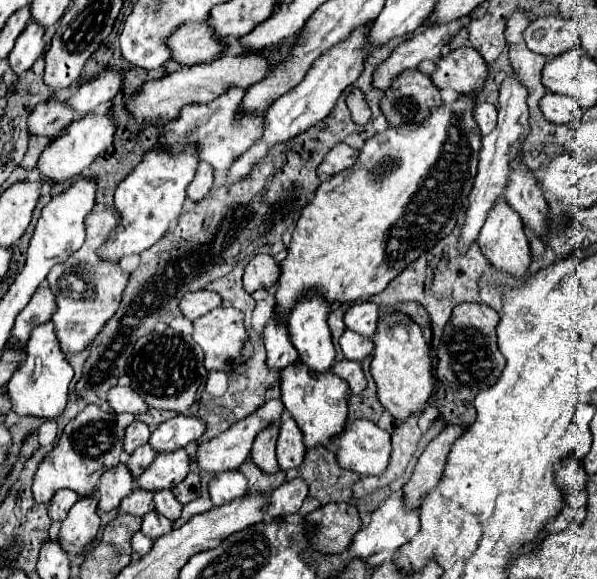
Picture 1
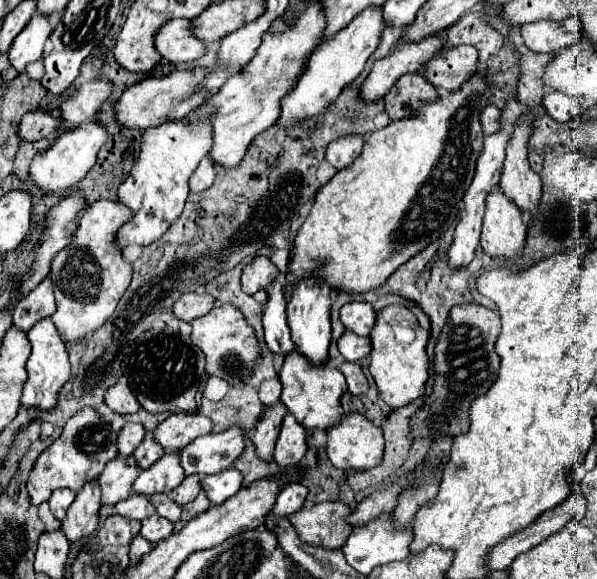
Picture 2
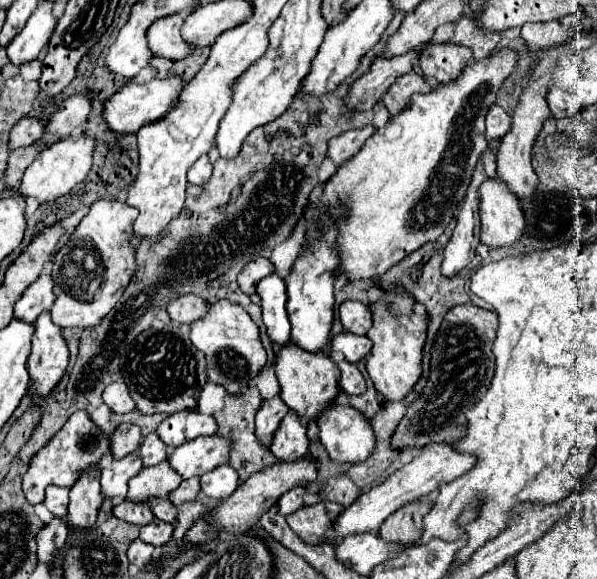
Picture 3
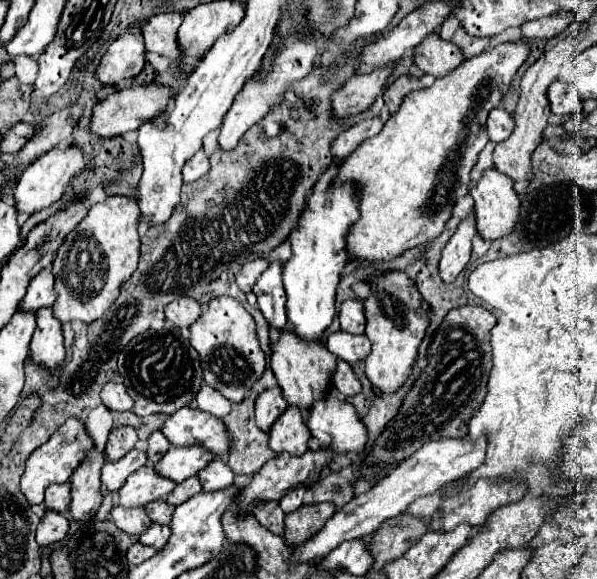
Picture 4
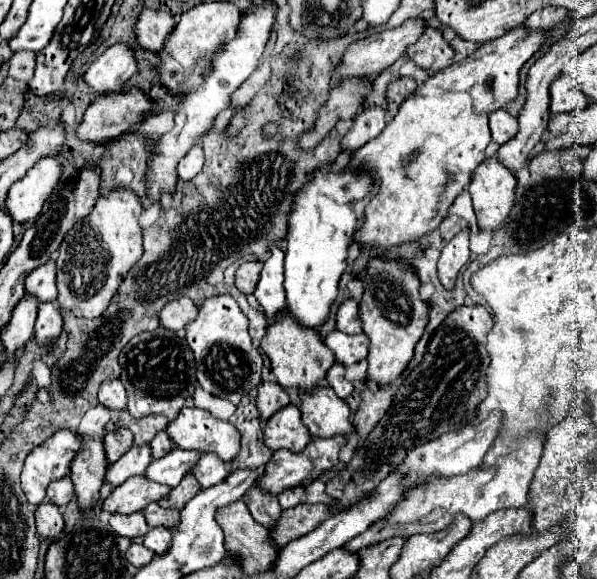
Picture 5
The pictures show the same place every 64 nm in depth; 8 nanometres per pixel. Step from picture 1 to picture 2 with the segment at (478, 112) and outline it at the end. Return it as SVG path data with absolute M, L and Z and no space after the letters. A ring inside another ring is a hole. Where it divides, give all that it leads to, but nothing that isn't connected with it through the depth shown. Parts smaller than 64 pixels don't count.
M494 104L486 106L486 110L480 116L480 122L484 126L484 136L490 136L492 132L500 130L500 116L502 116L502 110L498 106Z

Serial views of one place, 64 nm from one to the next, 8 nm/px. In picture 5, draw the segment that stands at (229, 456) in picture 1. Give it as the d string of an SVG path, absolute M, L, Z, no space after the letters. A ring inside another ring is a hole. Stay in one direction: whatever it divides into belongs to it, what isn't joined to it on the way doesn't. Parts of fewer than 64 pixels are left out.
M174 448L164 458L152 460L152 464L144 472L144 478L154 480L158 484L168 484L170 488L174 488L176 484L180 484L182 476L186 472L190 472L190 468L192 468L192 464L196 460L198 460L198 452L196 450Z

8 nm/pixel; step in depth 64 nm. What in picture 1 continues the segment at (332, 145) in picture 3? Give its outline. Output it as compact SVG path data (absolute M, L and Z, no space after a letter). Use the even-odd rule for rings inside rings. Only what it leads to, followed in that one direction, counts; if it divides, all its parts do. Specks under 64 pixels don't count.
M344 142L336 144L336 148L332 148L326 158L322 160L318 172L326 172L326 174L338 174L350 166L354 166L358 158L358 150L354 146L348 146Z

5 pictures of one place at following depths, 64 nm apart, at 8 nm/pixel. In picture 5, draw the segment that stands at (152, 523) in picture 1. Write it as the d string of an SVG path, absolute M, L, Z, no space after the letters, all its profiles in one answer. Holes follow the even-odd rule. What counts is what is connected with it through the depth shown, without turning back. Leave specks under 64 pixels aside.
M152 528L144 538L144 546L150 548L156 556L164 556L164 552L168 552L170 542L172 542L172 532L168 528Z

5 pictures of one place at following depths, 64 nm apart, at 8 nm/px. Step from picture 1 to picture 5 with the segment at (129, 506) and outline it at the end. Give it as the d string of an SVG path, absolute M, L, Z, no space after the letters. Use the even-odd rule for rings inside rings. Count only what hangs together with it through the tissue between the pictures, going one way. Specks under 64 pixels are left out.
M134 512L130 516L122 516L122 514L112 514L110 518L110 526L116 534L124 536L124 538L136 538L136 536L144 536L148 532L148 524L142 512Z

